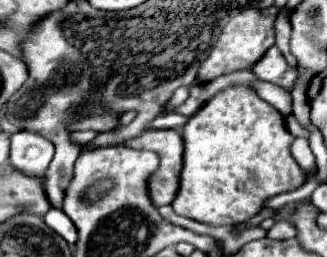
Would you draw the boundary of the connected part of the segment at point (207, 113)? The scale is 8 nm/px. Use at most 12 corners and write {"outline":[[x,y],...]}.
{"outline":[[228,88],[188,120],[172,208],[248,222],[306,182],[284,116]]}

